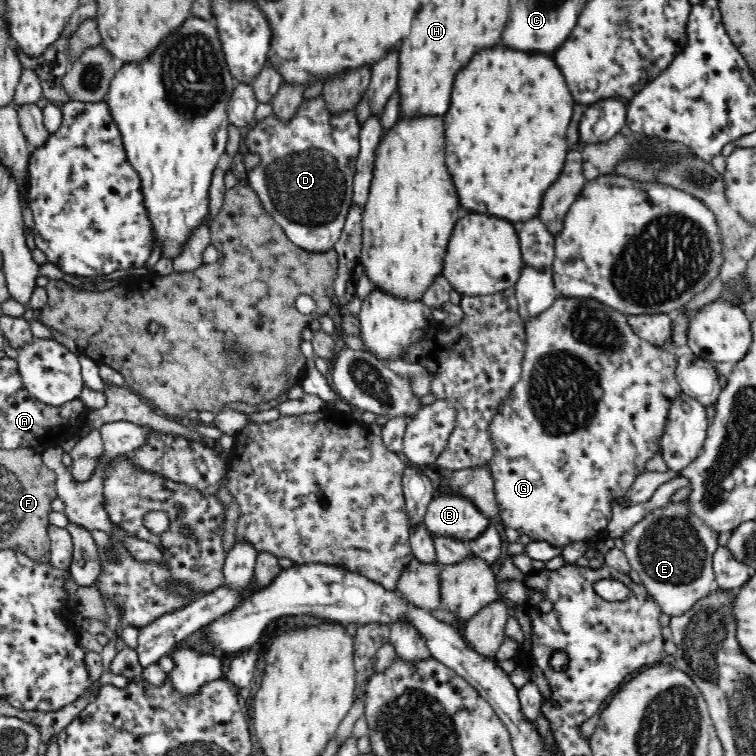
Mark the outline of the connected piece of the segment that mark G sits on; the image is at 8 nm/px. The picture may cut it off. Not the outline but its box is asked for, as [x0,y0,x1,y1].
[488,295,682,546]

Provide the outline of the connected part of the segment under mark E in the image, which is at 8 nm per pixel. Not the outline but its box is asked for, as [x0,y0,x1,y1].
[621,500,720,617]

